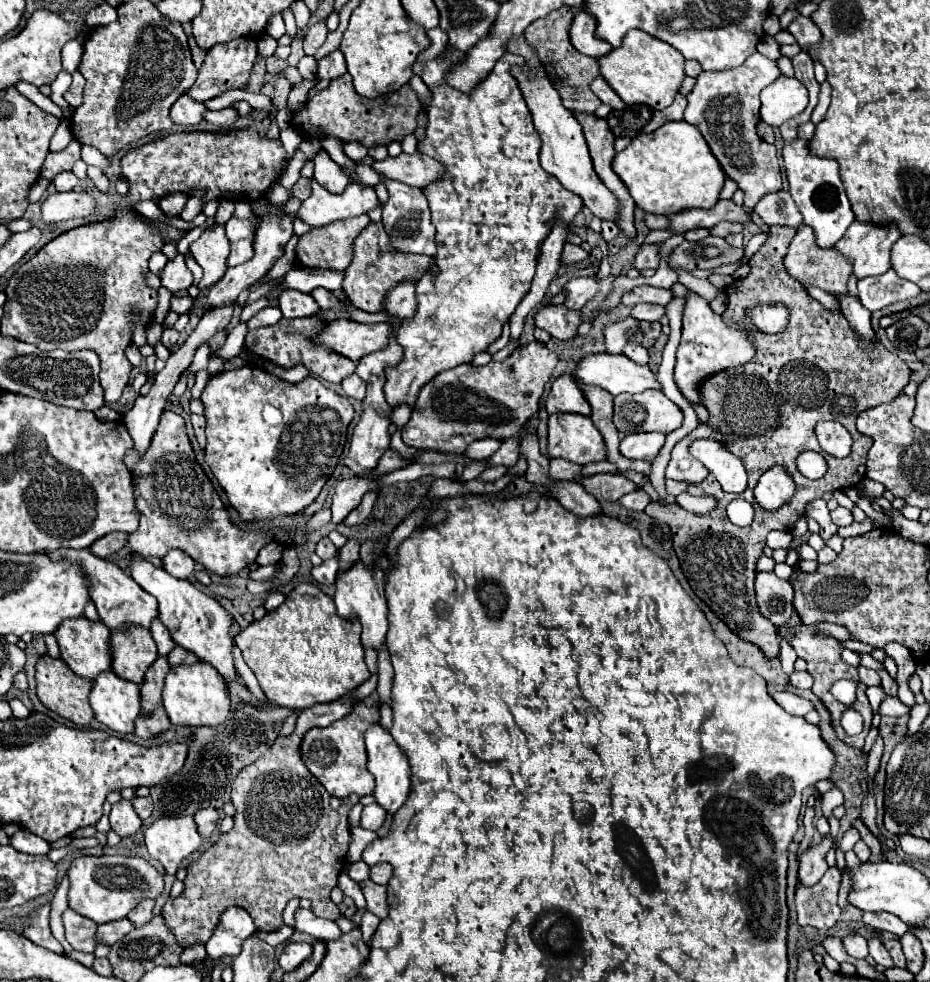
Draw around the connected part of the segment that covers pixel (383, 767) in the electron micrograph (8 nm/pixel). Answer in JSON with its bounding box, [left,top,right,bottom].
[365,724,411,814]

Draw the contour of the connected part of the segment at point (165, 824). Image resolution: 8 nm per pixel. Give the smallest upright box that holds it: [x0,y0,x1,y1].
[145,816,203,874]

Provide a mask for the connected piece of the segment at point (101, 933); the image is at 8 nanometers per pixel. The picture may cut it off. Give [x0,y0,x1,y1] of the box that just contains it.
[95,918,131,946]

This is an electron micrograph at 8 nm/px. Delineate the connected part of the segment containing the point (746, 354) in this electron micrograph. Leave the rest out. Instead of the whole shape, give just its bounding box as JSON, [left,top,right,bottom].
[673,292,755,404]

